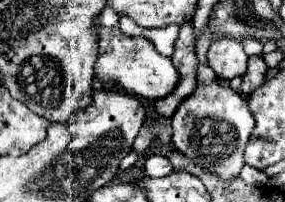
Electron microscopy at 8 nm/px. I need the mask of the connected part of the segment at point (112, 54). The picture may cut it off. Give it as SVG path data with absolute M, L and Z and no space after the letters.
M97 27L99 55L95 61L95 79L121 87L125 93L139 99L157 101L167 97L175 83L179 83L179 73L169 57L157 53L153 43L145 37L129 37L119 27Z

